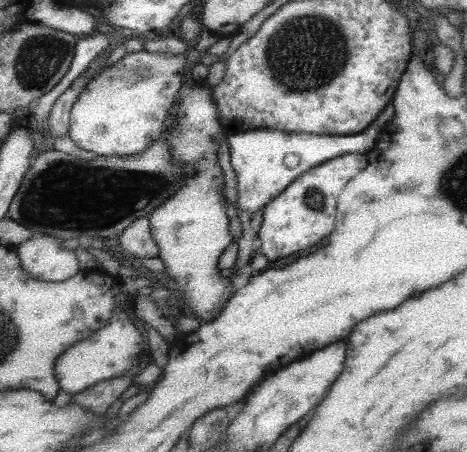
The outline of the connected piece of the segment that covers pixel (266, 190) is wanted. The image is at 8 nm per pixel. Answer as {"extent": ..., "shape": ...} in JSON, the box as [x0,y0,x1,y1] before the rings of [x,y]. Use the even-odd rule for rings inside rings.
{"extent":[227,106,394,212],"shape":[[[387,106],[379,118],[371,122],[361,133],[343,136],[321,136],[321,134],[295,134],[295,132],[277,132],[277,130],[246,130],[238,133],[227,134],[230,164],[237,179],[237,204],[241,210],[255,212],[265,202],[269,202],[273,196],[277,196],[295,178],[305,173],[306,170],[321,165],[343,154],[365,154],[371,150],[377,142],[377,134],[383,132],[383,128],[394,117],[394,106]],[[293,154],[297,158],[297,164],[288,168],[284,163],[285,156]]]}

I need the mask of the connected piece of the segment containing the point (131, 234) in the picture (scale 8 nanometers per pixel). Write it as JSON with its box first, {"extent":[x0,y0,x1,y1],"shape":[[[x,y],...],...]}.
{"extent":[120,217,158,258],"shape":[[[148,217],[139,218],[120,235],[122,249],[139,258],[158,257],[158,246],[150,232]]]}

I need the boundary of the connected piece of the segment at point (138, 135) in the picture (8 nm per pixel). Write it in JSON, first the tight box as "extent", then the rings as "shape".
{"extent":[69,50,185,156],"shape":[[[140,50],[126,53],[123,58],[110,67],[105,67],[104,60],[102,67],[73,107],[69,135],[75,144],[98,156],[131,156],[150,148],[153,142],[163,136],[167,122],[166,114],[176,98],[176,93],[182,88],[185,58],[185,53],[166,55],[165,53]]]}

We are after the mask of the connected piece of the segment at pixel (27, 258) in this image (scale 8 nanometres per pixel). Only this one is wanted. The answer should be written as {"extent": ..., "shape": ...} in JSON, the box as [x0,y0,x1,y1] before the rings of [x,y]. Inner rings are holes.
{"extent":[17,236,81,281],"shape":[[[37,236],[17,248],[21,268],[32,277],[48,281],[66,281],[81,272],[81,262],[74,250],[61,246],[53,236]]]}

